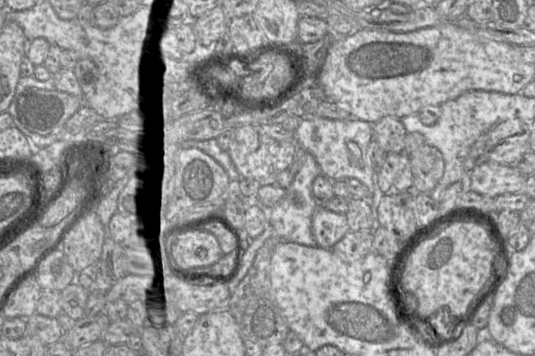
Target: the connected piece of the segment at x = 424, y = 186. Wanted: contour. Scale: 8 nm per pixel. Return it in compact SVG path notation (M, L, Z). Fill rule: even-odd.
M418 132L408 133L404 151L410 161L415 192L431 192L444 174L444 158L435 147L430 146Z

